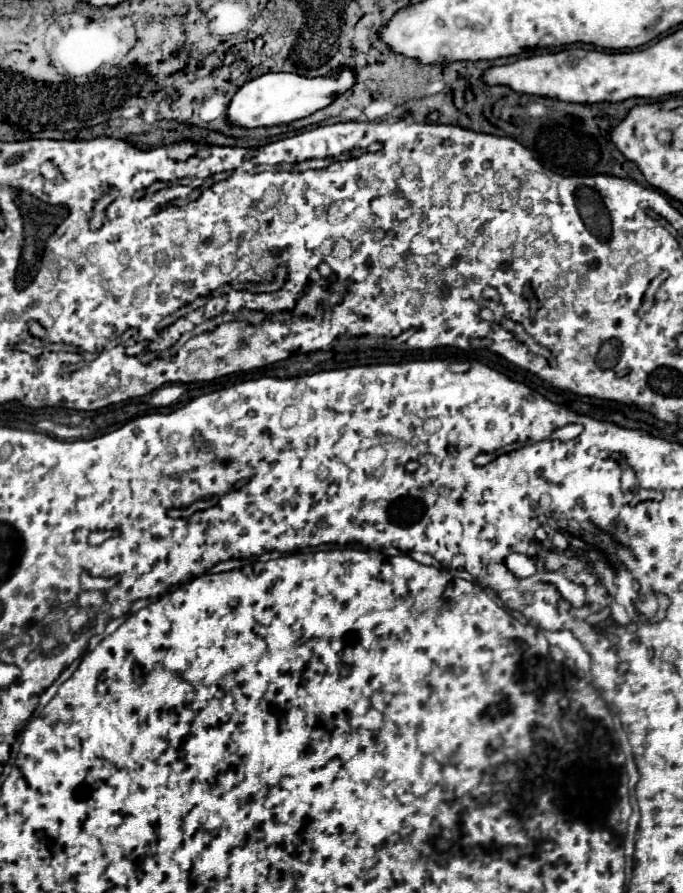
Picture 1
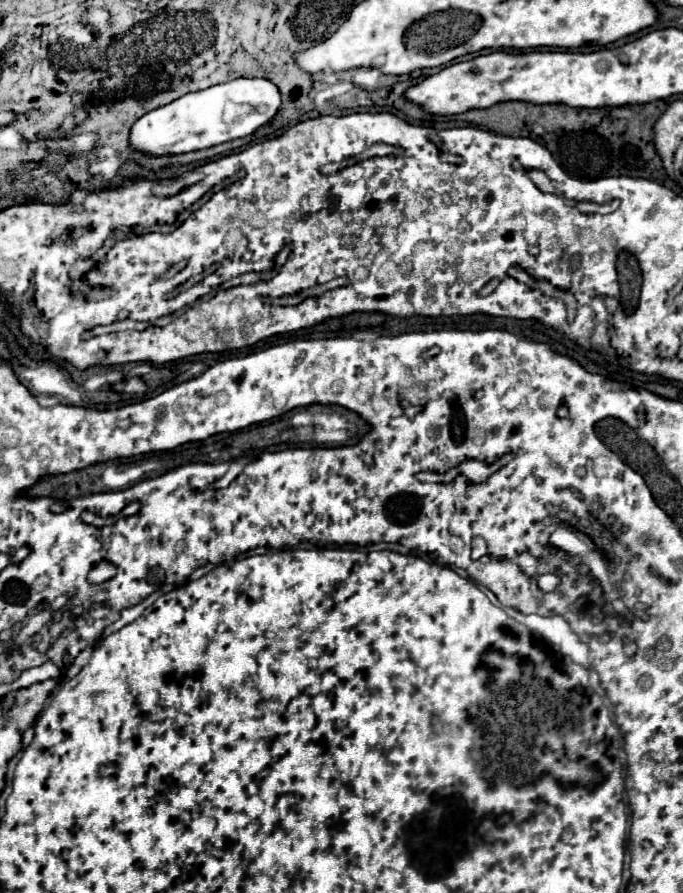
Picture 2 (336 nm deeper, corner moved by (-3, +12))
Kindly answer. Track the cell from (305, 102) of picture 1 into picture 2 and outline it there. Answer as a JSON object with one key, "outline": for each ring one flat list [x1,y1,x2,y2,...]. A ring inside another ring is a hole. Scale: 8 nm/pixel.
{"outline":[[237,78,225,84,209,86,205,90,189,92,173,100,171,104,141,116,131,126,129,148,155,158,205,150,253,134,259,126,263,126,277,114,279,106,281,106,281,94,271,80]]}

